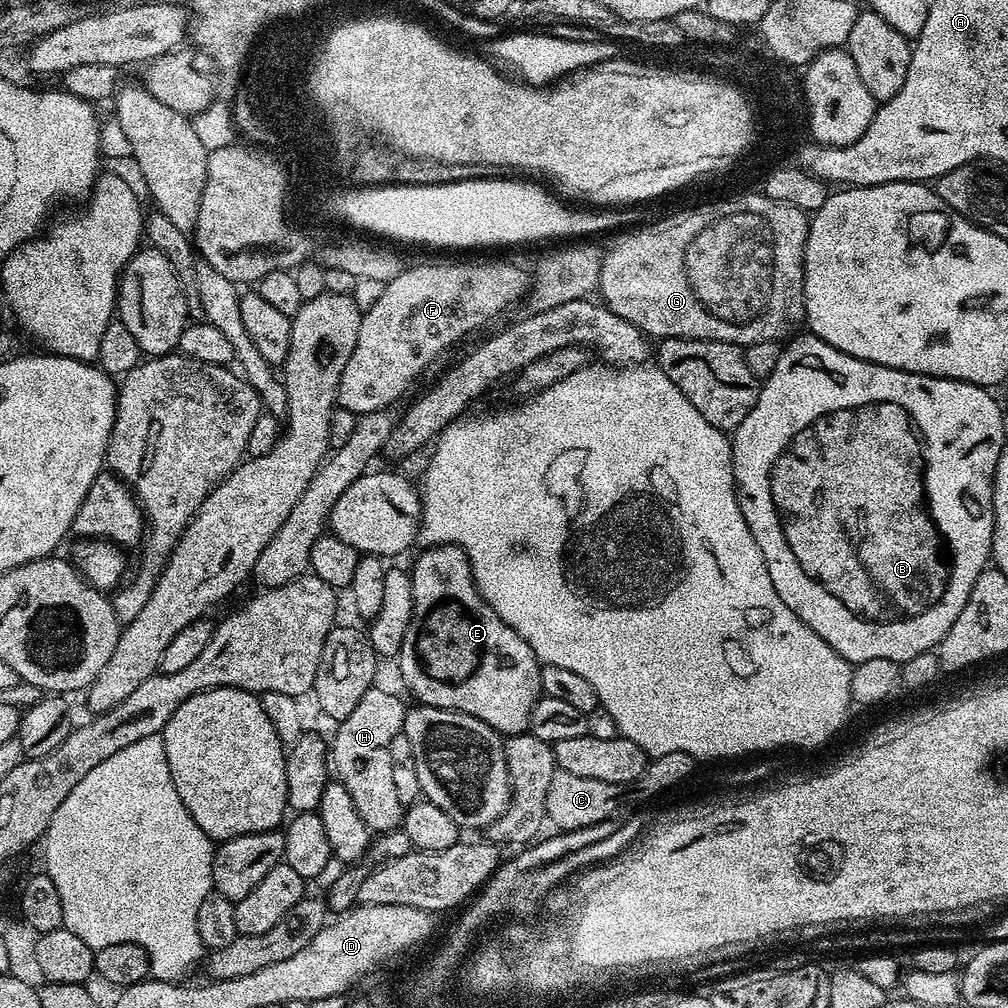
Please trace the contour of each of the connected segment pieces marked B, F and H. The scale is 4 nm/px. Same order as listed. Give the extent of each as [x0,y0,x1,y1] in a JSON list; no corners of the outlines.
[[730,334,1006,666],[338,260,529,417],[330,686,405,834]]

